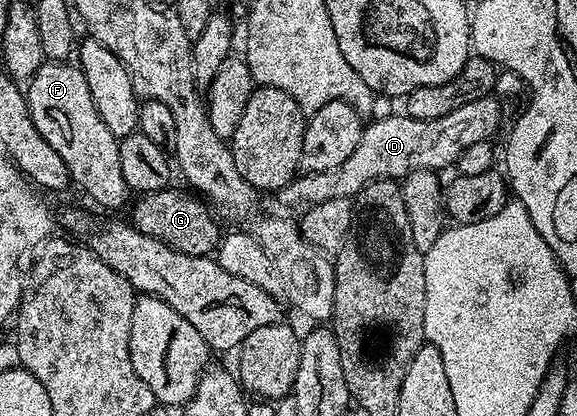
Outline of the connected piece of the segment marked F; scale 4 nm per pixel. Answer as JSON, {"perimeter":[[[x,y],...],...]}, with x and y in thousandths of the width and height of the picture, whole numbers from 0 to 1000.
{"perimeter":[[[80,147],[49,192],[43,248],[50,255],[50,279],[75,339],[109,377],[128,442],[135,440],[175,498],[210,498],[225,486],[227,462],[206,406],[205,327],[179,300],[151,185],[139,159],[123,154]]]}

